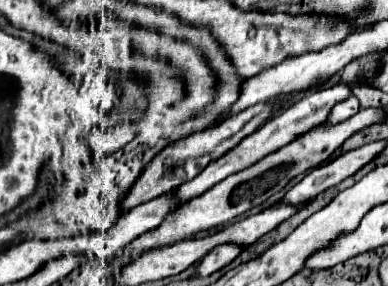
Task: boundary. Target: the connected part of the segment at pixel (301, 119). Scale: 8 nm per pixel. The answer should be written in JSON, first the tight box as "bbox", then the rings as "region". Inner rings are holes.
{"bbox":[176,82,352,200],"region":[[[340,82],[340,84],[332,86],[332,88],[322,88],[322,90],[318,90],[318,92],[312,92],[312,94],[308,94],[308,96],[304,96],[302,100],[298,100],[296,104],[292,104],[290,108],[282,110],[278,116],[274,116],[272,120],[268,120],[268,122],[266,122],[262,128],[258,128],[254,134],[250,134],[248,138],[244,138],[244,142],[240,142],[240,146],[236,146],[236,150],[230,150],[224,158],[218,158],[216,162],[212,162],[212,166],[206,166],[206,170],[200,172],[192,182],[186,182],[186,184],[178,186],[178,188],[176,188],[176,196],[178,196],[180,200],[196,198],[196,196],[204,194],[204,190],[208,190],[208,188],[212,188],[214,184],[218,184],[220,180],[228,178],[230,174],[236,174],[236,172],[240,172],[240,170],[244,170],[244,168],[256,164],[256,162],[262,160],[264,156],[268,156],[268,154],[280,150],[282,146],[290,144],[290,142],[296,140],[298,136],[306,134],[308,130],[312,130],[312,128],[324,124],[326,118],[328,118],[328,114],[330,114],[330,110],[332,110],[338,102],[344,102],[350,94],[352,94],[350,86],[344,84],[344,82]]]}

